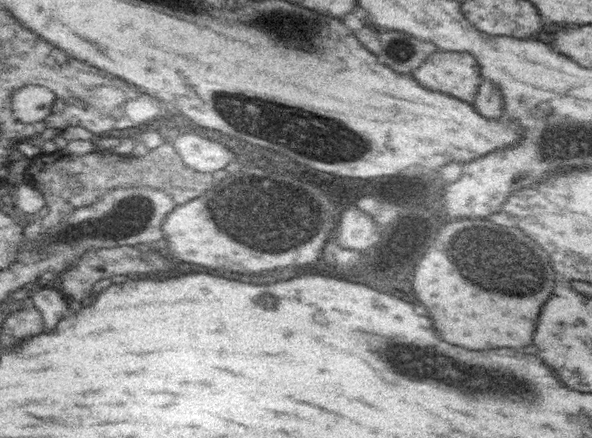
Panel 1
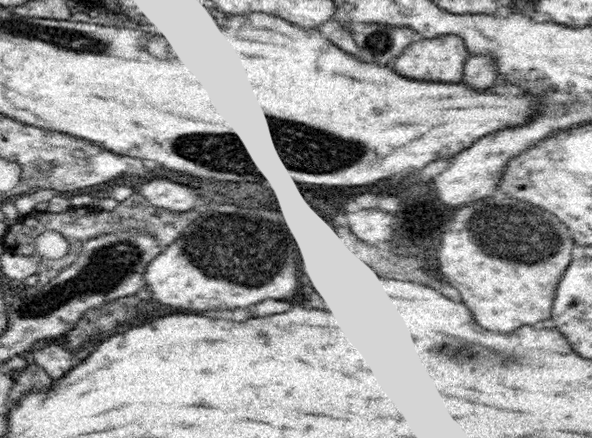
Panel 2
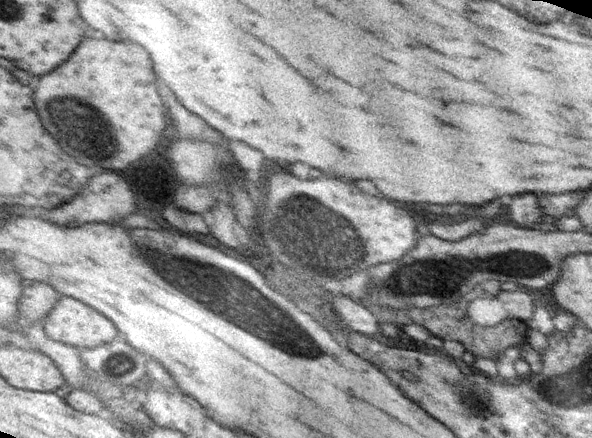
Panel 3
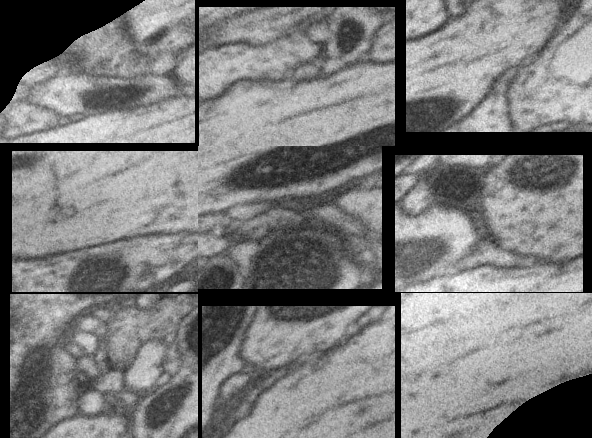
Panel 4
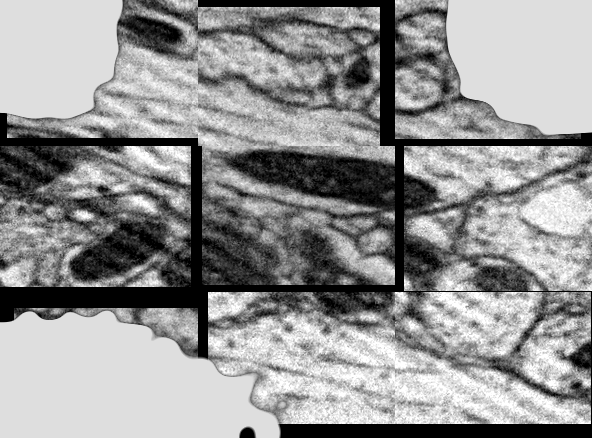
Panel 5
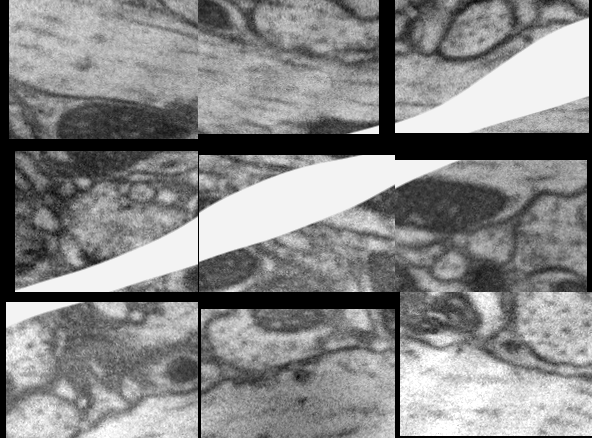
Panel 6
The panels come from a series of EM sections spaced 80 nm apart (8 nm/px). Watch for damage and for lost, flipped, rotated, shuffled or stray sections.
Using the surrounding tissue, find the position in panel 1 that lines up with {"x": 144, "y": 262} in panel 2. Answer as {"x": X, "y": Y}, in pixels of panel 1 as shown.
{"x": 160, "y": 214}

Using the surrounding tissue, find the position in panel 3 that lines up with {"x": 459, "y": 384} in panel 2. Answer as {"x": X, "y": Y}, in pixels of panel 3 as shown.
{"x": 194, "y": 14}

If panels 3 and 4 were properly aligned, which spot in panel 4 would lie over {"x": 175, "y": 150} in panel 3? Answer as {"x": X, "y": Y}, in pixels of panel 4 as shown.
{"x": 460, "y": 227}

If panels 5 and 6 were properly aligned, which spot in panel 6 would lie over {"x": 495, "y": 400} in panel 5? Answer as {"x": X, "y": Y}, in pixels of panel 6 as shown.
{"x": 586, "y": 406}

